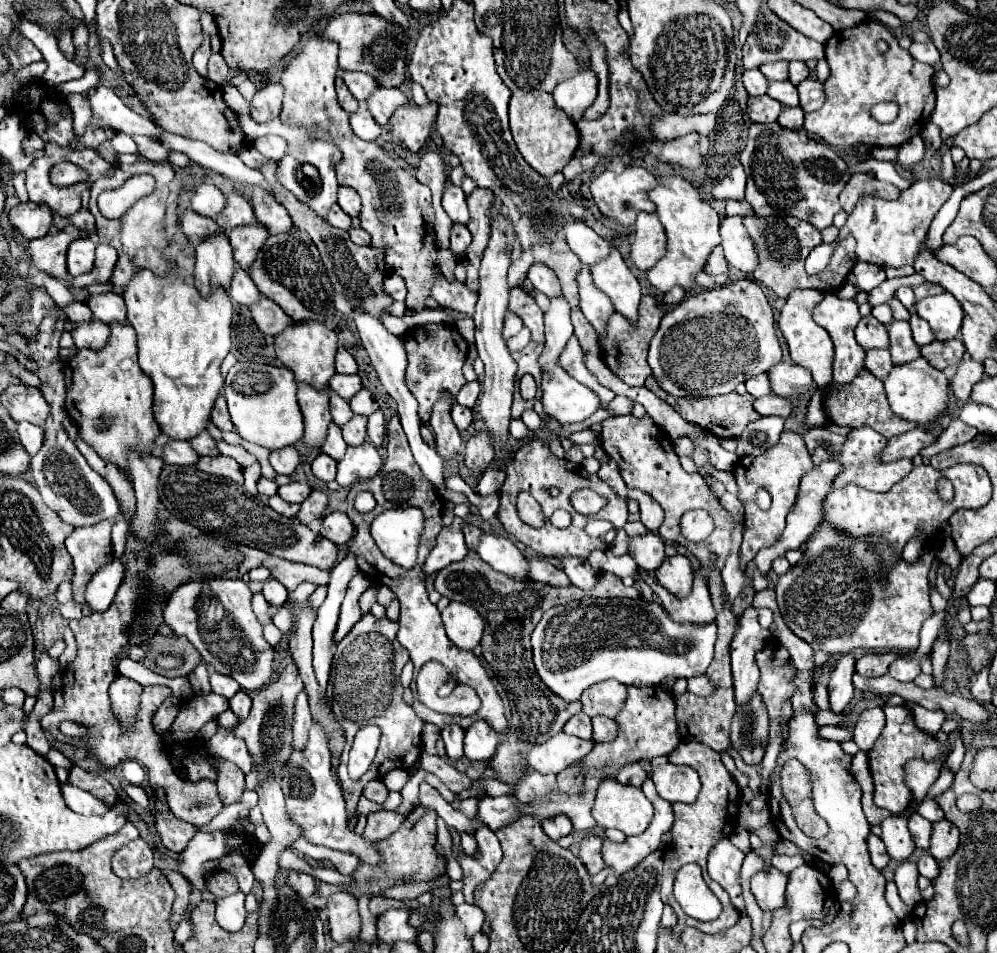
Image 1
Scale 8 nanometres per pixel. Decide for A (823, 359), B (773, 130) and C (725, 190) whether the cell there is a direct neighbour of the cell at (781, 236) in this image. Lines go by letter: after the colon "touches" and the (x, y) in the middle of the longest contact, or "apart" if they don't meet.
A: touches (805, 288)
B: touches (788, 215)
C: apart

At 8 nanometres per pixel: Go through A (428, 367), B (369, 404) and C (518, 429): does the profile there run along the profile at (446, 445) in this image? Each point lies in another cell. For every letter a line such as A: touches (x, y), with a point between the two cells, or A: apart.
A: touches (437, 399)
B: apart
C: apart

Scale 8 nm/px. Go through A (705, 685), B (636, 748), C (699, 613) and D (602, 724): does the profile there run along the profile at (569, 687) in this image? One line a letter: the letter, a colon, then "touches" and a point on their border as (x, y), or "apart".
A: touches (697, 675)
B: touches (643, 687)
C: touches (679, 621)
D: apart

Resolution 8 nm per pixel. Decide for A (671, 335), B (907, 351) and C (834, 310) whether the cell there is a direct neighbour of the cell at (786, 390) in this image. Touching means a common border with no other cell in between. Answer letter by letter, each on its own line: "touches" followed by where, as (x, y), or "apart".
A: touches (773, 366)
B: apart
C: apart

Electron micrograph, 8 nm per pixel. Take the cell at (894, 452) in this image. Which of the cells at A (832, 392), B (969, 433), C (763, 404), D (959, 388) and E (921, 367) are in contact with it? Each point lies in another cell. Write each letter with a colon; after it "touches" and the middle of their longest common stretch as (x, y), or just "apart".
A: touches (903, 433)
B: touches (930, 445)
C: apart
D: apart
E: touches (923, 427)

